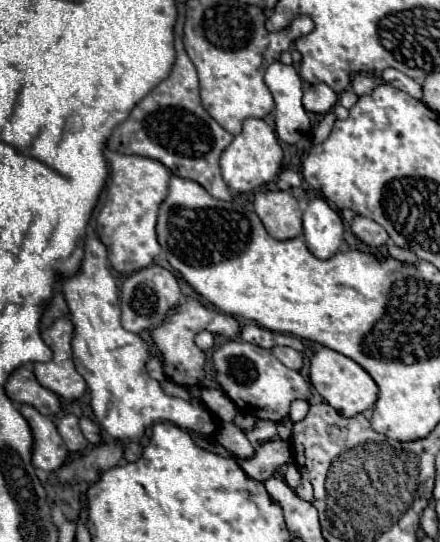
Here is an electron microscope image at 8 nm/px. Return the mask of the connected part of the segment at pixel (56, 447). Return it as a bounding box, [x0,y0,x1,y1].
[18,405,68,471]

